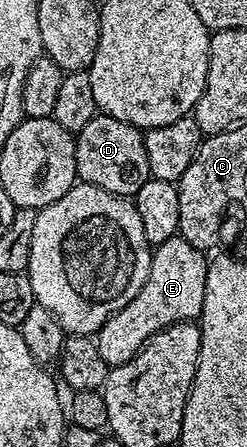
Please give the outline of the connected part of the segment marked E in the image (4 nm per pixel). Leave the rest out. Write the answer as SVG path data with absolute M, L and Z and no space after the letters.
M178 234L152 251L149 274L145 278L145 286L141 286L137 298L133 298L133 302L129 302L129 306L117 310L117 314L110 316L105 322L105 326L101 326L101 330L94 337L97 350L101 350L101 358L105 358L108 369L129 363L146 346L149 338L153 338L153 334L186 320L198 321L199 317L203 315L205 306L205 294L207 293L205 278L207 277L208 263L208 257L204 252L189 246L189 242L185 242Z

